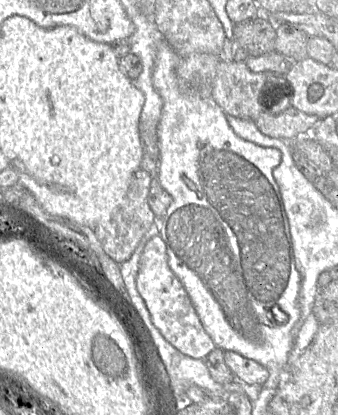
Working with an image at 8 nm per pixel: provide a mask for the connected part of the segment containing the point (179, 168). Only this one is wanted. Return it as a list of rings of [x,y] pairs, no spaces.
[[[161,38],[156,42],[156,59],[152,72],[152,83],[163,100],[161,117],[157,126],[159,143],[159,171],[157,179],[162,188],[172,197],[172,203],[160,221],[159,235],[167,247],[168,263],[173,273],[184,286],[200,322],[216,347],[234,351],[252,359],[268,369],[285,369],[294,345],[294,327],[300,319],[299,291],[301,276],[295,264],[293,244],[289,230],[289,221],[284,209],[279,187],[272,171],[281,162],[281,152],[272,147],[263,147],[237,136],[227,121],[227,114],[211,98],[201,98],[181,92],[177,80],[177,67],[181,57],[169,43]]]

